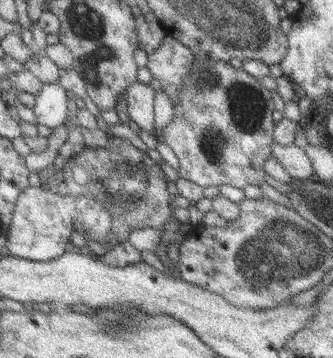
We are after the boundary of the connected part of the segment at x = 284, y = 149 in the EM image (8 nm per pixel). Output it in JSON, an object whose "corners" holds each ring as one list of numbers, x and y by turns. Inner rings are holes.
{"corners":[[273,142,270,145,270,154,282,166,283,172,288,174,292,179,312,179,310,160,308,160,304,150,292,143,280,146]]}

